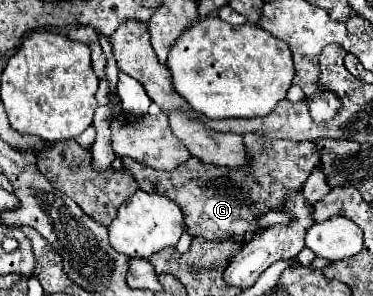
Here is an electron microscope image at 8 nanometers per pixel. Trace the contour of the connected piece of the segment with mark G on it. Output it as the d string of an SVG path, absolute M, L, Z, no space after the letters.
M247 133L243 139L253 159L253 165L247 169L215 167L195 157L177 165L173 171L155 171L129 157L123 157L123 167L135 177L139 189L165 195L179 203L191 235L205 239L223 239L223 235L249 235L251 231L259 231L259 215L277 211L287 197L287 191L303 187L311 169L319 165L319 151L313 141L271 141L255 133Z

